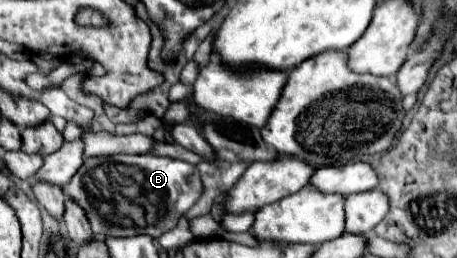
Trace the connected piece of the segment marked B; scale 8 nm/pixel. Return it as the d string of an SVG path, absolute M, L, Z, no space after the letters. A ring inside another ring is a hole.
M107 155L89 157L73 179L63 185L65 197L73 197L87 213L93 233L107 237L151 235L159 237L171 231L179 217L201 197L201 177L197 167L171 157L155 155ZM91 171L105 173L101 179L91 177Z

